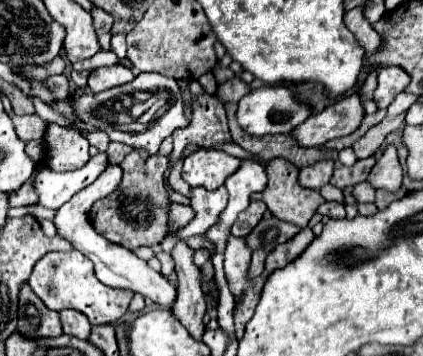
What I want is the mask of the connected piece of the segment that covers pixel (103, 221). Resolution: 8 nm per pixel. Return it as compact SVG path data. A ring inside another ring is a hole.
M138 151L126 155L120 163L124 179L116 191L100 199L94 205L94 227L98 233L108 237L112 243L118 243L126 249L154 247L170 233L168 229L168 191L164 187L164 171L168 167L168 157L142 159Z

